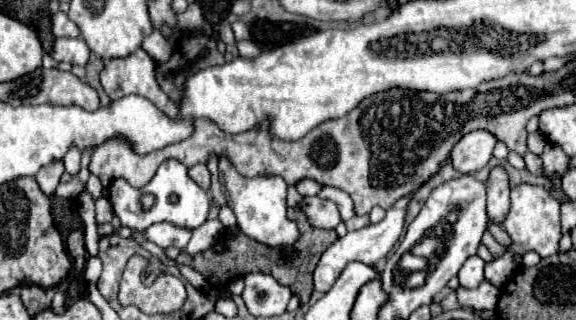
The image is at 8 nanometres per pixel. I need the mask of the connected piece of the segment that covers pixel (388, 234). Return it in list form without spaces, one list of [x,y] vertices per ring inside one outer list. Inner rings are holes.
[[[415,192],[401,196],[401,198],[387,210],[385,218],[383,218],[379,224],[365,226],[365,228],[361,228],[361,230],[357,230],[357,232],[347,232],[347,234],[345,234],[343,238],[339,238],[331,248],[327,248],[325,254],[321,256],[317,268],[315,268],[315,274],[313,274],[313,278],[315,278],[315,290],[327,292],[327,290],[335,284],[337,276],[341,274],[341,270],[343,270],[349,262],[353,262],[353,260],[361,260],[361,262],[365,262],[365,264],[377,264],[377,262],[381,262],[381,260],[389,254],[389,250],[399,242],[399,238],[401,238],[401,234],[403,234],[403,230],[405,230],[407,208],[409,208],[409,202],[413,200],[413,196],[415,196]]]

